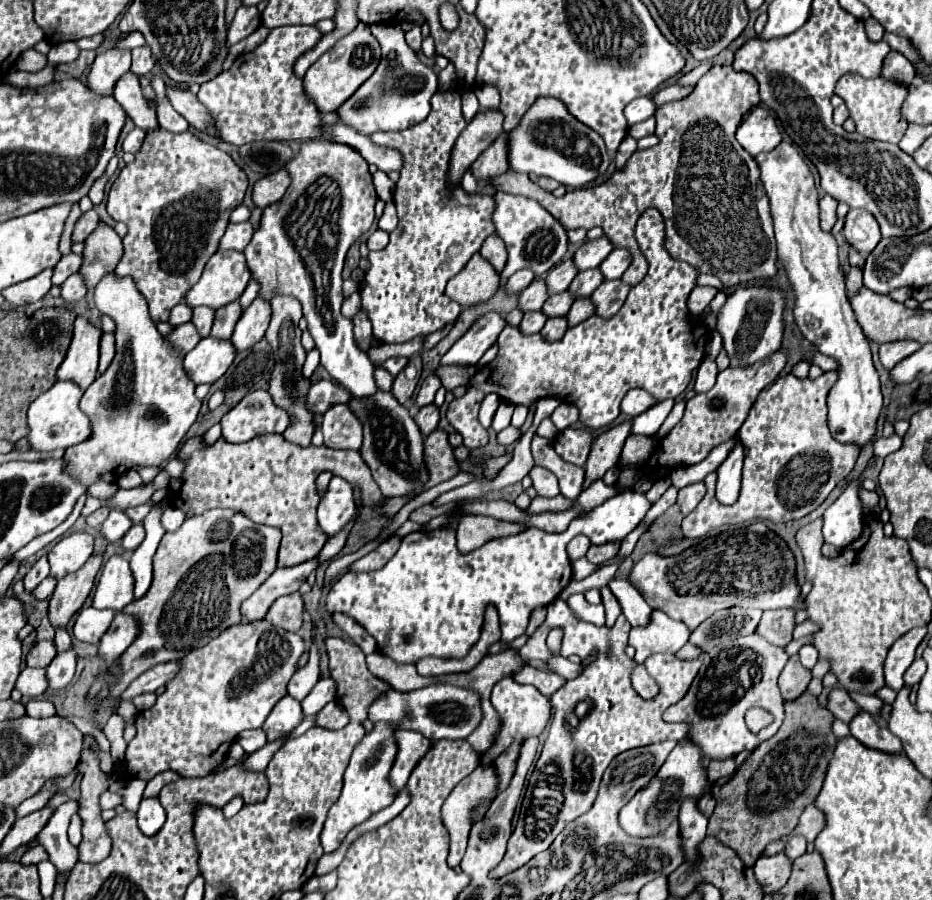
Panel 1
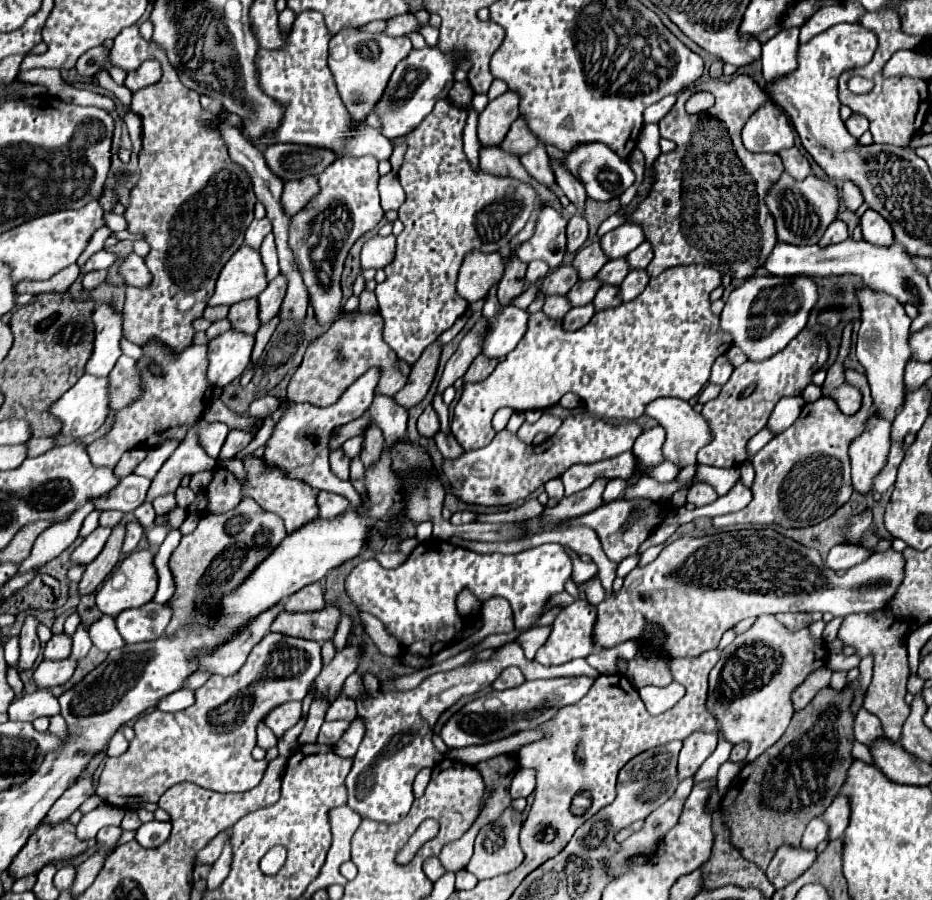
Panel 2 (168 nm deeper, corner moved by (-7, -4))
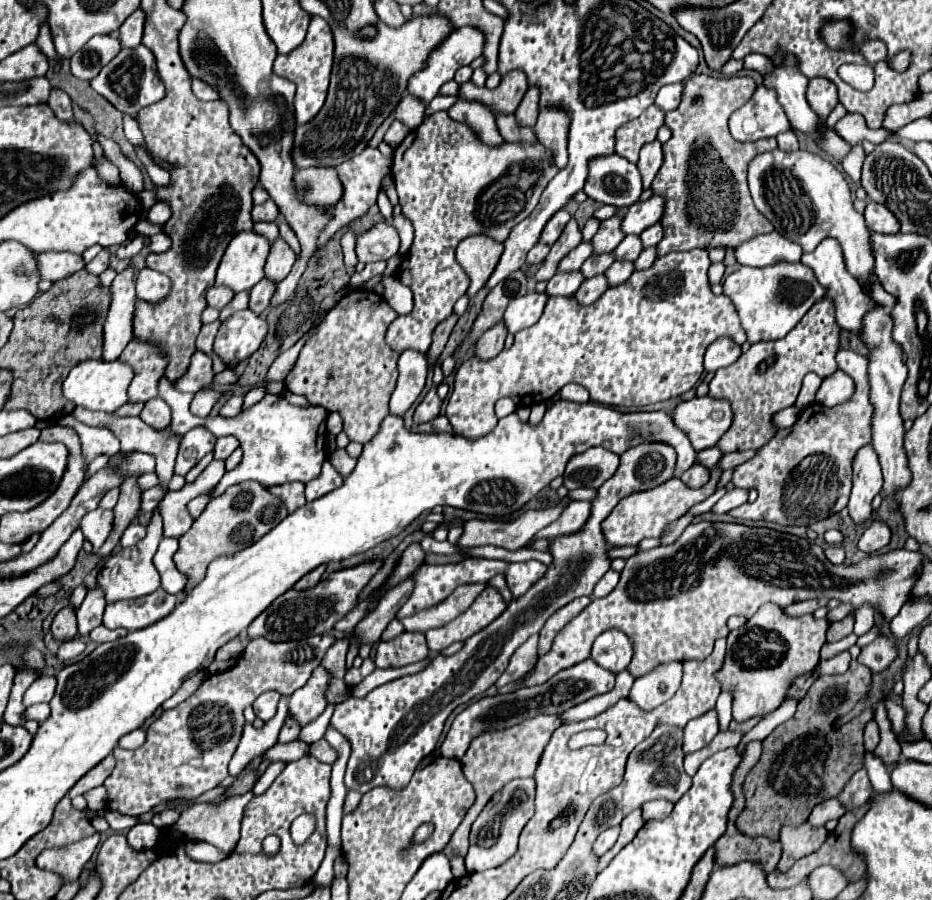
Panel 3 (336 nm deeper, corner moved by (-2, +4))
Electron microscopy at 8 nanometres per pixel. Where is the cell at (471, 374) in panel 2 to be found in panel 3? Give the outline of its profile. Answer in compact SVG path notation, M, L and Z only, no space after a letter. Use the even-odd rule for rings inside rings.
M498 321L476 341L476 355L480 359L492 359L504 349L504 339L506 339L506 325L504 321Z

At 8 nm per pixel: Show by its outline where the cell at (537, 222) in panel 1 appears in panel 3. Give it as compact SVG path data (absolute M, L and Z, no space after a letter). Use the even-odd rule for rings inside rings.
M560 209L560 211L546 223L546 227L544 227L544 231L542 231L542 237L540 237L540 243L552 245L552 243L560 237L560 233L564 231L564 227L566 227L568 221L570 221L570 215L568 215L564 209Z

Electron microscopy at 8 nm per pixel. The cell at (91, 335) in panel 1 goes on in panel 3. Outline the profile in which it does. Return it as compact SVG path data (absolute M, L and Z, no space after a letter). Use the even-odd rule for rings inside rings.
M134 267L124 269L116 275L114 283L110 285L112 291L112 305L104 325L104 353L106 361L114 361L120 357L124 347L134 337L134 307L136 307L136 281L134 281Z

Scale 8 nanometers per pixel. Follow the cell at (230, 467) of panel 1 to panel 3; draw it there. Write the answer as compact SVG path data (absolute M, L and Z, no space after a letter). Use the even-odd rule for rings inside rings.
M302 483L276 485L276 487L270 487L270 491L272 491L276 497L282 497L282 501L286 503L286 507L288 507L290 513L292 513L294 509L306 505L306 499L304 499L304 485L302 485Z

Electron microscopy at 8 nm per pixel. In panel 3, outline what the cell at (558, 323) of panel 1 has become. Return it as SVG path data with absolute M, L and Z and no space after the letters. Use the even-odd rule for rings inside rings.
M606 275L590 277L590 279L586 279L586 281L580 285L580 289L576 291L574 297L576 297L580 303L594 303L608 287L610 287L610 285L608 285Z

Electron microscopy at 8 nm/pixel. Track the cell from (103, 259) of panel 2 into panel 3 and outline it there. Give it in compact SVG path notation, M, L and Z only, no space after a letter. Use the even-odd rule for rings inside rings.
M134 237L134 239L128 241L126 245L122 245L116 255L118 255L120 259L124 259L124 257L134 257L142 247L144 247L144 237Z

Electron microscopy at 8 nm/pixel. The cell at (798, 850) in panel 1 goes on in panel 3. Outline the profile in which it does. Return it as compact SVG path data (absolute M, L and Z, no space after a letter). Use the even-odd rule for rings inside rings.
M826 799L826 801L818 803L812 809L812 813L808 817L808 823L812 823L812 825L824 825L830 819L840 819L844 813L846 813L846 807L838 799Z

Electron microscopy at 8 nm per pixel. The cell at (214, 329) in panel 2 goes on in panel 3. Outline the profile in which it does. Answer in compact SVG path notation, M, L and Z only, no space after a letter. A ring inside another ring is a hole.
M242 291L242 293L236 293L234 295L234 299L220 311L220 321L224 321L224 319L228 319L232 313L236 313L236 311L240 311L240 309L248 309L248 299L250 297L250 293L248 291Z

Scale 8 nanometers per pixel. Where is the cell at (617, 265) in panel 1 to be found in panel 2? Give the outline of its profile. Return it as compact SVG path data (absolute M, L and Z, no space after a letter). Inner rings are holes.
M645 241L645 243L641 243L637 249L633 249L625 259L627 259L627 263L629 263L631 269L645 269L645 267L649 265L651 257L653 257L653 249L651 249L651 245Z

